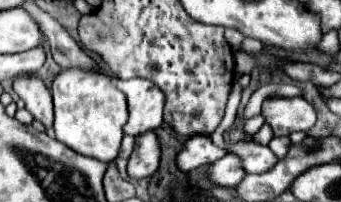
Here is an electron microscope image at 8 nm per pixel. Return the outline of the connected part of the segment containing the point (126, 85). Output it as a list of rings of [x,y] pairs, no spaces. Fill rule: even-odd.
[[[132,78],[132,80],[116,80],[116,86],[128,98],[128,122],[124,126],[124,134],[138,136],[148,130],[154,130],[162,124],[164,110],[164,94],[150,80]]]

